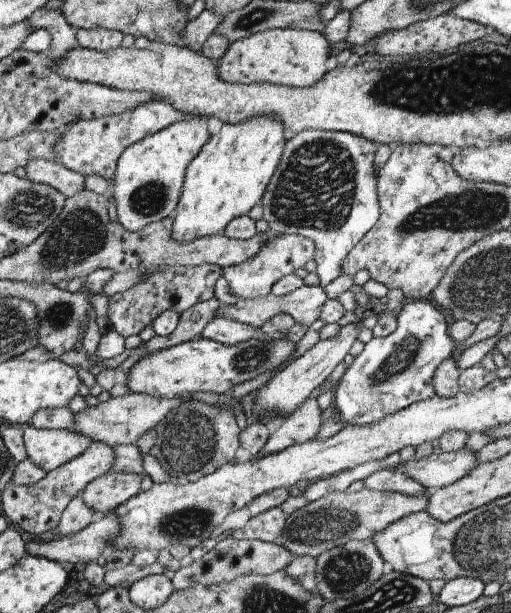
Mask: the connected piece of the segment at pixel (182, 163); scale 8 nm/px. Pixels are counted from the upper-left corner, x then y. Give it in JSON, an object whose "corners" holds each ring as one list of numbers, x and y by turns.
{"corners":[[189,116,124,149,111,183,115,185,117,220,126,230,136,232,174,214,187,166,211,137,207,120,202,116]]}

